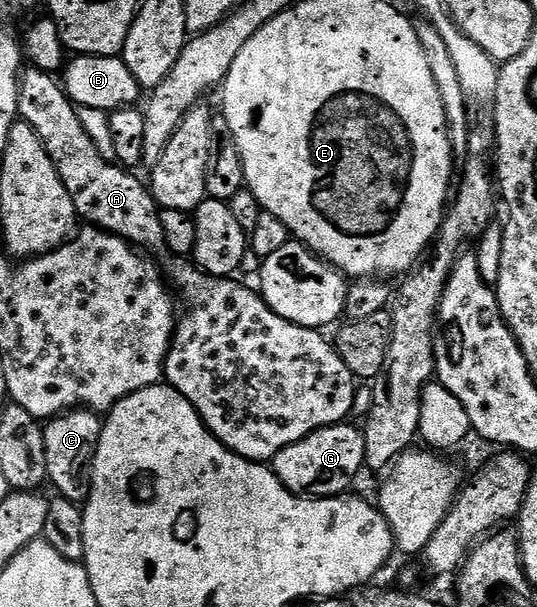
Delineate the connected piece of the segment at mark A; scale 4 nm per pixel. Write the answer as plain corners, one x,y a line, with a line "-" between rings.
32,66
26,67
21,73
21,85
19,86
19,106
17,107
18,117
24,123
39,134
39,142
51,154
51,162
55,162
55,170
67,186
67,194
71,194
71,202
75,202
75,210
78,217
86,225
102,228
104,232
114,232
119,238
123,238
131,245
141,250
148,250
150,253
162,251
165,248
163,238
163,226
159,215
159,205
153,199
150,189
145,188
136,180
132,171
126,170
113,160
105,160
87,132
83,130
83,122
79,122
79,114
72,100
60,83
55,81
54,73
44,72

